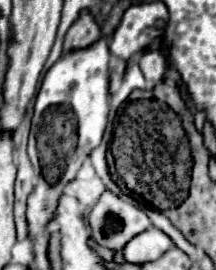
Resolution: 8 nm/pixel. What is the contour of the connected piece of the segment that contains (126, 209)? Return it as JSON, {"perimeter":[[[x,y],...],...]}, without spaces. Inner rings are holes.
{"perimeter":[[[104,190],[88,216],[92,236],[104,248],[120,252],[136,234],[152,228],[150,218],[134,204]]]}

